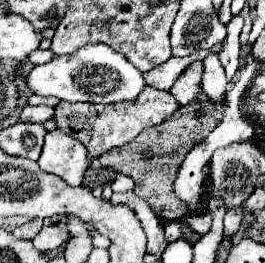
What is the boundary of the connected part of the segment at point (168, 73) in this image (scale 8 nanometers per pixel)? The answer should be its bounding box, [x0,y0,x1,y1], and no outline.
[143,44,221,90]

